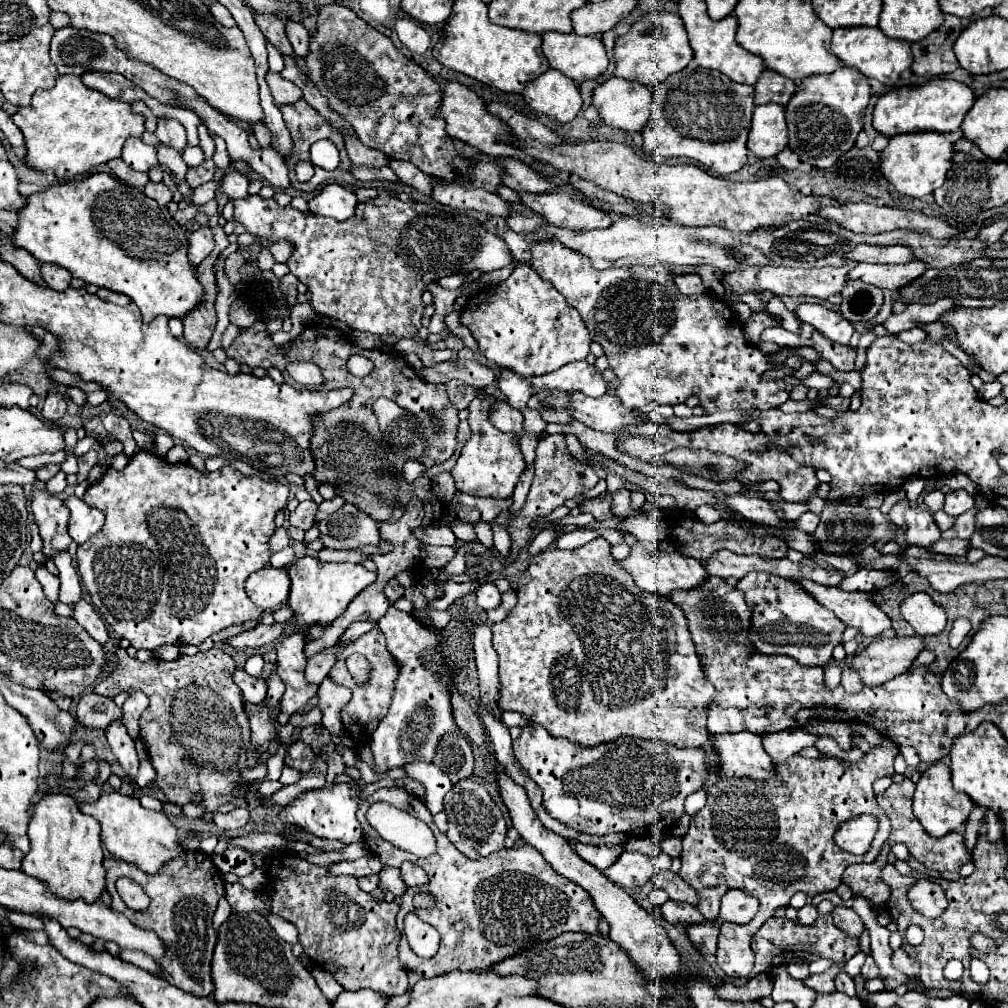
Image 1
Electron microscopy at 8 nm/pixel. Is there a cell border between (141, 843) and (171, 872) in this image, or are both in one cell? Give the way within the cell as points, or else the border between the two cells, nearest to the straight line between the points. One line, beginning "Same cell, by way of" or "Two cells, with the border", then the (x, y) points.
Two cells, with the border (113, 857), (136, 864), (141, 870), (149, 874), (155, 874), (167, 862), (181, 856), (186, 851)

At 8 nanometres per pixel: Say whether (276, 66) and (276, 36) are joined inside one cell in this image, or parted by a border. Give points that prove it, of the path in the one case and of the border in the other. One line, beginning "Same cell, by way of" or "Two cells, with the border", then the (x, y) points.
Two cells, with the border (266, 41), (269, 41), (274, 47), (276, 47), (276, 49), (284, 57)

